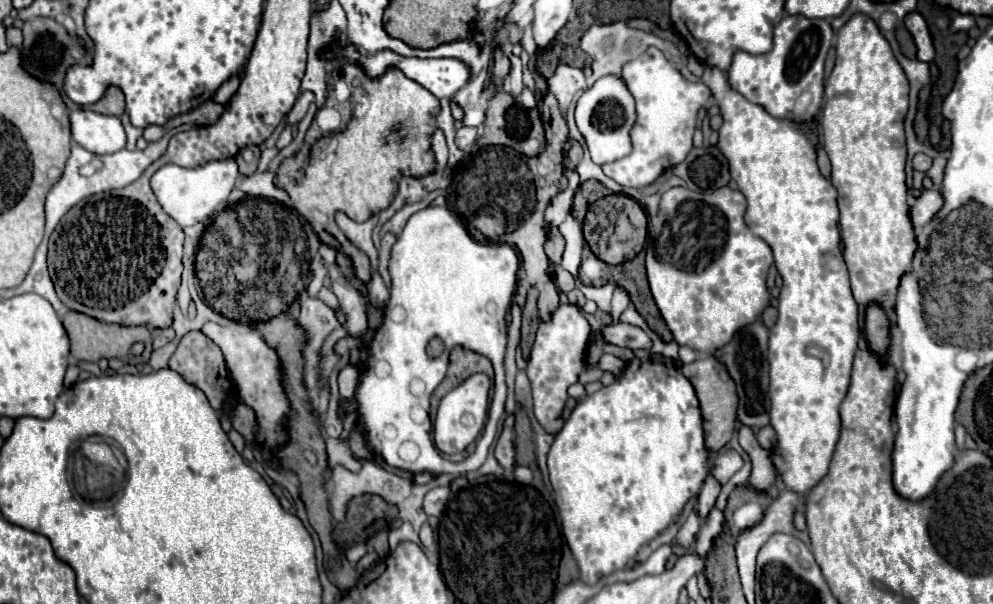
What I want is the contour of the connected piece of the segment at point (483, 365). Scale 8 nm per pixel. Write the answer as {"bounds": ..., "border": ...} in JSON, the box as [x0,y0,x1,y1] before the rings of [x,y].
{"bounds":[432,348,494,406],"border":[[[454,348],[450,352],[450,364],[448,364],[448,372],[446,372],[446,378],[442,380],[442,384],[434,390],[432,394],[432,404],[436,406],[440,402],[440,398],[450,392],[456,384],[460,384],[464,378],[468,378],[470,374],[474,372],[484,372],[488,374],[490,378],[494,378],[494,372],[492,372],[492,364],[488,358],[484,358],[482,354],[476,354],[476,352],[466,352],[464,348]]]}

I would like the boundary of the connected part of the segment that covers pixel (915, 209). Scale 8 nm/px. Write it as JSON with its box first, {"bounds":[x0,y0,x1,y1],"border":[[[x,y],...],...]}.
{"bounds":[912,190,944,228],"border":[[[924,190],[922,196],[912,204],[912,224],[914,228],[922,228],[924,224],[928,224],[936,212],[942,208],[944,200],[940,190]]]}

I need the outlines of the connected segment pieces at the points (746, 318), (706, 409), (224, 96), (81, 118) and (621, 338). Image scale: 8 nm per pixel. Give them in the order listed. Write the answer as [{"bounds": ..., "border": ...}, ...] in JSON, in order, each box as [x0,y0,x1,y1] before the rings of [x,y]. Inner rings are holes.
[{"bounds":[646,186,772,354],"border":[[[674,186],[662,194],[658,224],[646,238],[646,276],[654,302],[666,320],[674,340],[702,354],[712,354],[724,348],[736,330],[756,322],[756,318],[770,306],[770,292],[766,288],[768,268],[772,264],[772,250],[762,238],[754,236],[744,224],[746,198],[740,190],[728,186],[712,192],[692,192],[684,186]]]},{"bounds":[682,356,738,452],"border":[[[702,356],[692,364],[684,364],[682,368],[684,376],[688,376],[688,380],[692,380],[698,400],[700,400],[700,408],[704,412],[704,438],[706,444],[712,452],[718,452],[734,434],[734,426],[736,426],[736,410],[738,410],[738,396],[736,396],[736,384],[730,378],[726,366],[716,358],[716,356]]]},{"bounds":[212,74,240,106],"border":[[[238,74],[230,76],[230,78],[216,90],[216,94],[214,94],[212,100],[214,100],[216,104],[222,104],[222,106],[224,106],[224,104],[230,100],[230,96],[238,90],[238,84],[240,84],[240,76],[238,76]]]},{"bounds":[70,108,126,154],"border":[[[86,108],[70,114],[72,138],[94,154],[114,154],[126,146],[126,132],[118,116],[104,116]]]},{"bounds":[600,322,652,350],"border":[[[624,322],[602,326],[600,334],[602,334],[604,342],[616,344],[616,346],[626,346],[626,348],[632,348],[632,350],[650,348],[650,344],[652,344],[644,330],[640,330],[632,324],[624,324]]]}]

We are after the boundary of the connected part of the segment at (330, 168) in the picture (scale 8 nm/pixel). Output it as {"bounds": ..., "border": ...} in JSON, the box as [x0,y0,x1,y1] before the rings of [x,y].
{"bounds":[274,62,440,250],"border":[[[344,62],[340,64],[334,76],[340,76],[350,88],[362,90],[362,92],[356,92],[358,96],[354,94],[354,98],[350,98],[354,106],[350,110],[346,128],[334,134],[338,146],[324,158],[312,158],[304,150],[286,158],[276,170],[274,186],[286,190],[294,208],[312,224],[312,228],[316,230],[316,234],[326,246],[340,250],[342,230],[334,222],[336,212],[344,212],[348,218],[356,222],[366,222],[370,216],[390,206],[390,202],[394,200],[398,192],[398,182],[404,178],[404,174],[412,178],[424,178],[436,170],[436,156],[432,152],[430,138],[436,130],[436,116],[440,114],[440,100],[432,96],[432,92],[428,92],[422,84],[406,78],[394,66],[390,66],[382,76],[372,78],[364,72],[364,68],[358,62]]]}

